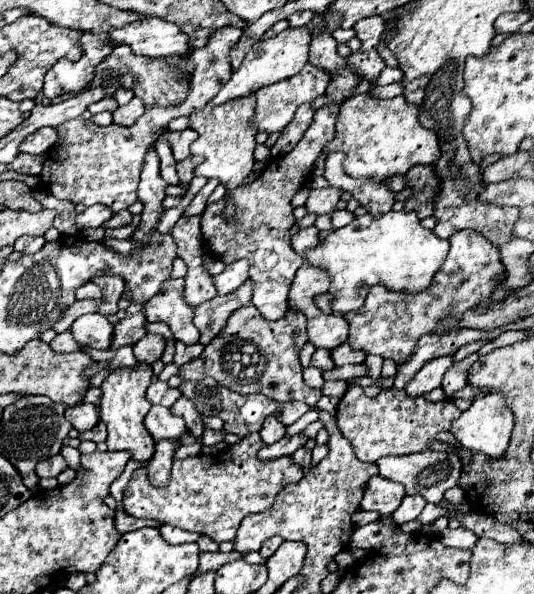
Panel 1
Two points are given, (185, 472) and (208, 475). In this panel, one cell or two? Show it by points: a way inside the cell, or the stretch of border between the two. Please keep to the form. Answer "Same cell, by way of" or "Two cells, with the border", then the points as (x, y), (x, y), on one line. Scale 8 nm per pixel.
Same cell, by way of (191, 480)

